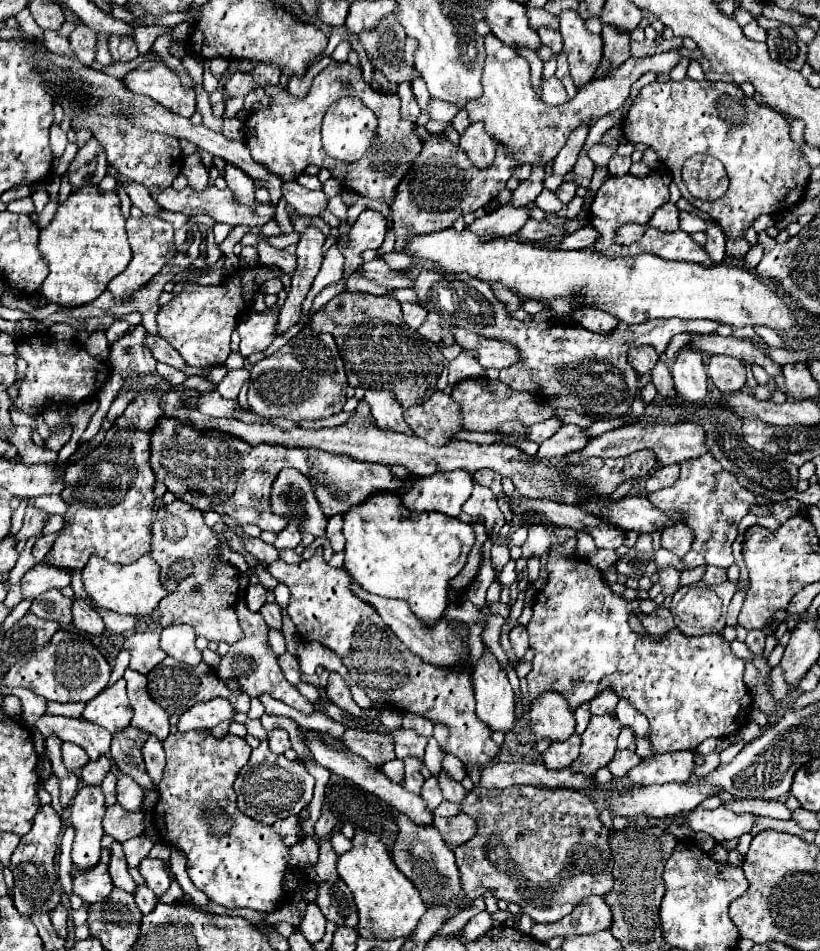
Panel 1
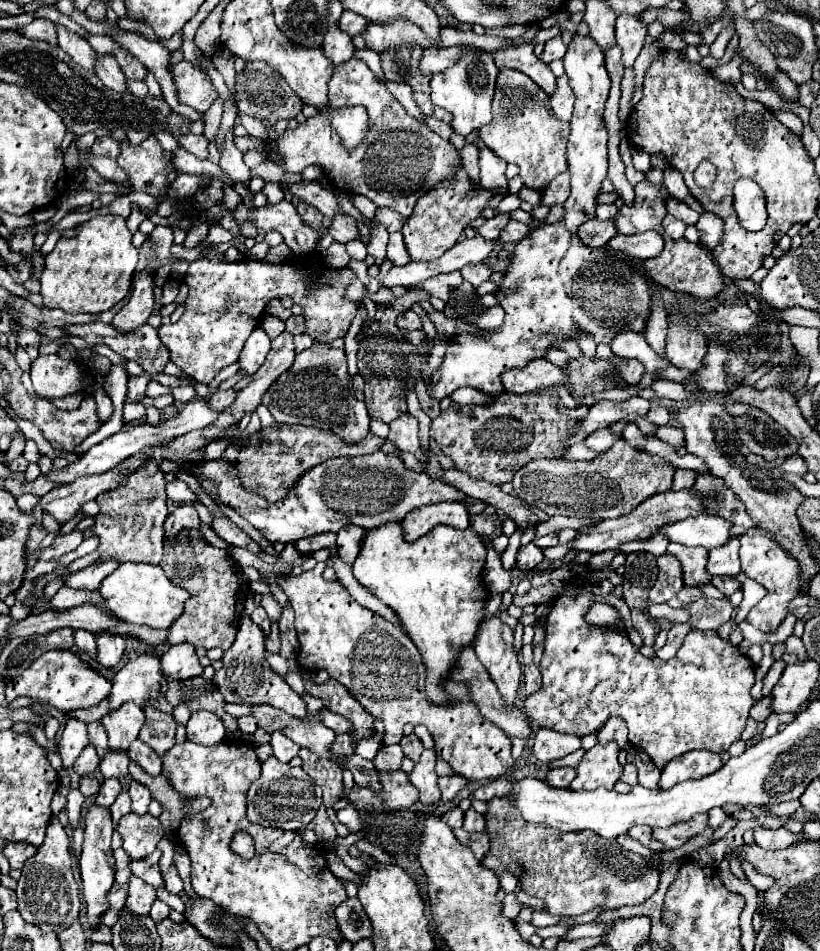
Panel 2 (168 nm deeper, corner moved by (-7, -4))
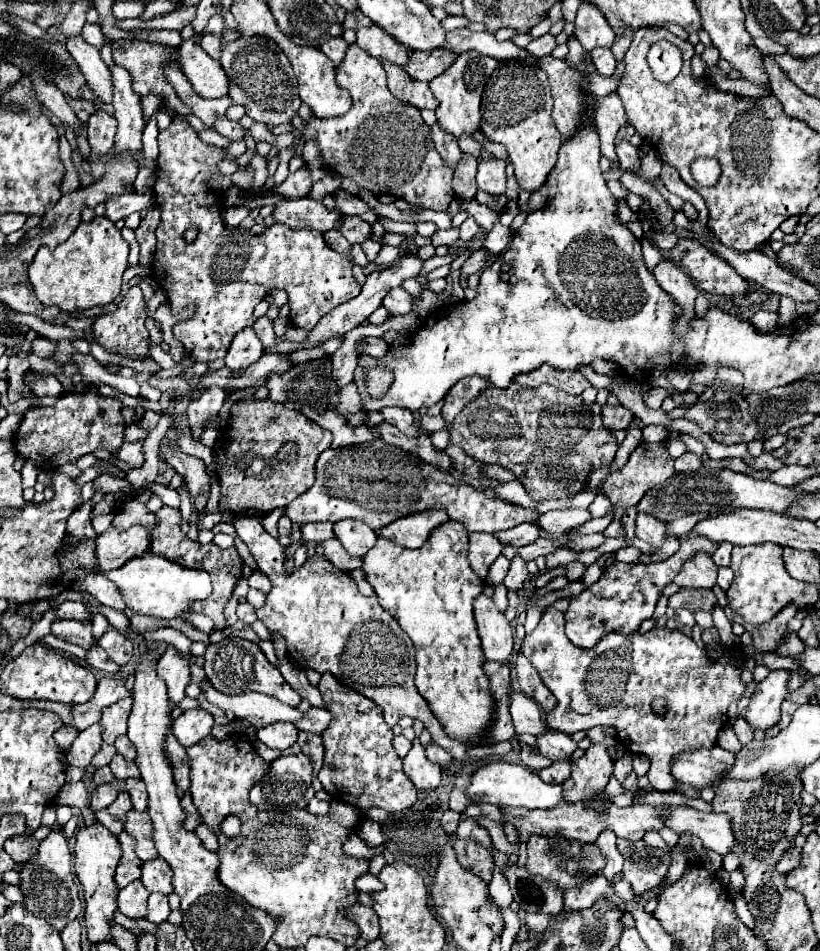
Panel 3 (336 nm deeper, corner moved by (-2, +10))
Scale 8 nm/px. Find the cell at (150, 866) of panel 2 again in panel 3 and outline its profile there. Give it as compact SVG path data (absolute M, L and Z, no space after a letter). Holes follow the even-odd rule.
M153 858L141 864L141 882L151 892L173 892L171 884L171 868L163 858Z

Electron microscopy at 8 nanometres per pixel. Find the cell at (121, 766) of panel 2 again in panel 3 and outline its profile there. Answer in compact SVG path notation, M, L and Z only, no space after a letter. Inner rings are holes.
M115 754L109 762L109 768L115 778L127 780L127 778L139 778L139 768L133 760L125 760L121 754Z

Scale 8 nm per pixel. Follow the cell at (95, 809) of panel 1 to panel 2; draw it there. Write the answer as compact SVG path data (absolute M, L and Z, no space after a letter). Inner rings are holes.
M92 806L84 814L84 844L82 844L82 854L80 854L80 872L82 872L82 894L86 902L86 916L88 924L92 930L100 926L102 914L110 908L106 902L106 894L112 888L114 882L114 856L110 848L110 838L114 832L114 824L110 818L110 812L102 806Z

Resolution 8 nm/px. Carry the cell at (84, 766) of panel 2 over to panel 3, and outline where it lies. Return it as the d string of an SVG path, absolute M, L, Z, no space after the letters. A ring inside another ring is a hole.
M93 724L91 728L79 732L79 736L75 738L75 742L67 750L67 760L73 766L87 768L91 764L91 758L99 750L101 742L103 742L103 738L101 738L101 726L99 724Z

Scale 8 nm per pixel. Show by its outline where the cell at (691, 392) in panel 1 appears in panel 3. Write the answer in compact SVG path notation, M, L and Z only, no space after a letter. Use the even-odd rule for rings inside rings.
M661 260L653 272L657 284L673 298L673 302L681 308L681 314L673 320L671 330L673 336L677 340L681 340L691 326L691 320L695 318L695 298L699 294L699 290L695 288L693 280L675 264L671 264L669 260Z

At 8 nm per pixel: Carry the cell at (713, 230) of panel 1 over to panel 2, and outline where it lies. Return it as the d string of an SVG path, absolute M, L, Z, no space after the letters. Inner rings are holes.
M704 212L696 224L698 232L700 232L700 244L706 248L714 248L718 244L718 238L722 236L722 220L712 214L712 212Z

